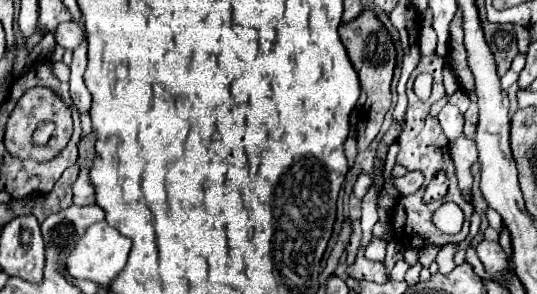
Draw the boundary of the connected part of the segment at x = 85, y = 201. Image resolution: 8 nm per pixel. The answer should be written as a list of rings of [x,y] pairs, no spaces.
[[[82,168],[79,172],[78,180],[72,186],[72,190],[74,190],[74,204],[76,206],[88,206],[88,204],[96,202],[96,190],[90,184],[88,174],[89,170]]]

